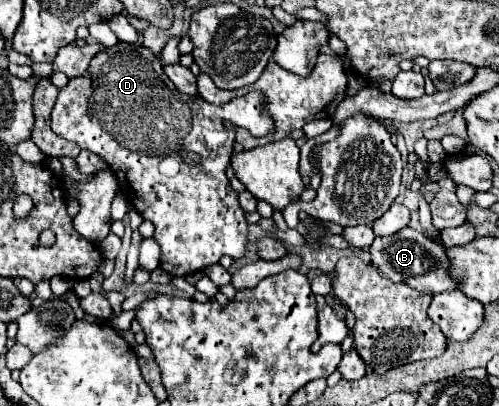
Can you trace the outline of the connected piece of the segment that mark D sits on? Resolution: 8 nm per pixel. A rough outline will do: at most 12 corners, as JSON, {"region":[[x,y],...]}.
{"region":[[142,45],[60,89],[184,277],[242,257],[234,131]]}

